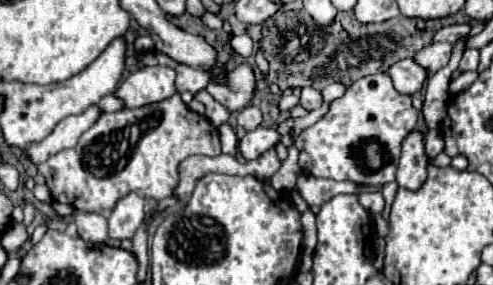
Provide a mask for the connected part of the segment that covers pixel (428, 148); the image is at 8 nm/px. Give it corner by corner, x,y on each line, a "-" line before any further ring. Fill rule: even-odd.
429,130
427,138
425,138
425,154
427,154
427,158
433,160
443,150
441,146
445,146
441,130

